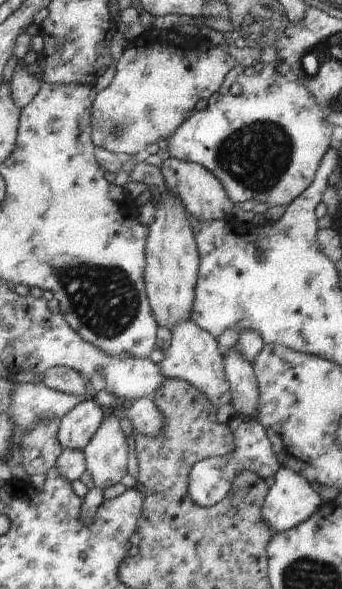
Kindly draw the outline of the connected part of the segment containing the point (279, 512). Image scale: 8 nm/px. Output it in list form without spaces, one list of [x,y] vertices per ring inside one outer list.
[[[280,466],[261,505],[261,516],[278,533],[301,524],[317,512],[321,503],[318,493],[301,475]]]

